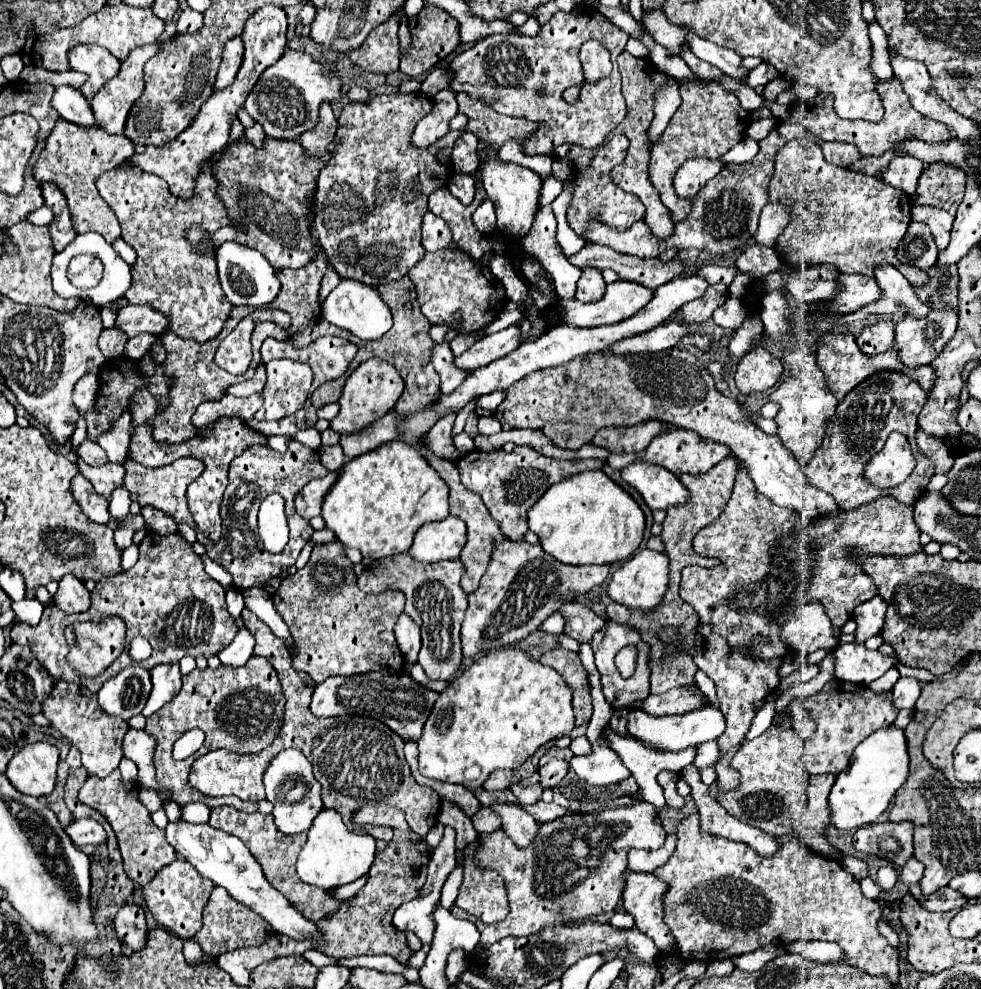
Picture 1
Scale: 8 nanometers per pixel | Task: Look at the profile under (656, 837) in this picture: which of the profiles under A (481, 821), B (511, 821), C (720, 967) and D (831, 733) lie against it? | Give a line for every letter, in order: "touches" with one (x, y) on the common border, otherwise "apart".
A: touches (490, 831)
B: touches (515, 843)
C: apart
D: apart

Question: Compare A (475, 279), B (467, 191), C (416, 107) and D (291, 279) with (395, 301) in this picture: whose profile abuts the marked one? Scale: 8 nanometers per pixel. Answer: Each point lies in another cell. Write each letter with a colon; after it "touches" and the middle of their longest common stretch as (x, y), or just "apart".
A: touches (417, 300)
B: apart
C: touches (392, 281)
D: touches (308, 329)

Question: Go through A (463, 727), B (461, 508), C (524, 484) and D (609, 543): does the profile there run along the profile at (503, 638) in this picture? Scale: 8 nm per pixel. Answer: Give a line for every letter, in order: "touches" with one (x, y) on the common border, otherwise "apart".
A: touches (499, 648)
B: touches (487, 564)
C: touches (514, 540)
D: touches (568, 563)

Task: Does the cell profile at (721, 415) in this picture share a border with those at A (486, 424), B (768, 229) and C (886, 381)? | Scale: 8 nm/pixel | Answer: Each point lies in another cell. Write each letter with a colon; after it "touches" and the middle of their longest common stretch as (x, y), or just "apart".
A: touches (498, 420)
B: apart
C: touches (822, 490)

